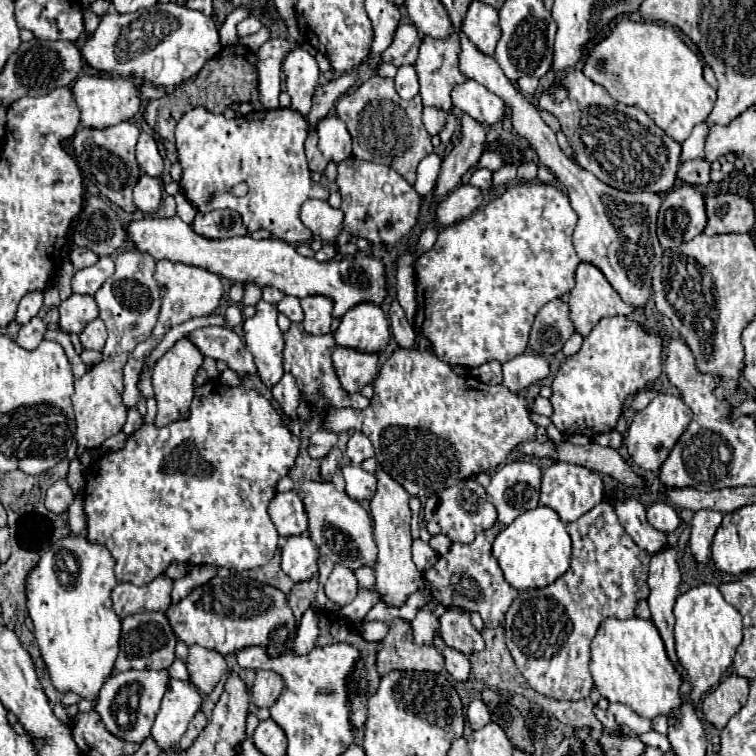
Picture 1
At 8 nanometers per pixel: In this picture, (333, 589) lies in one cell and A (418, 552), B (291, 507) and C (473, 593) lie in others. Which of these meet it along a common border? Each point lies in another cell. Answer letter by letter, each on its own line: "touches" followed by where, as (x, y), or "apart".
A: apart
B: apart
C: apart

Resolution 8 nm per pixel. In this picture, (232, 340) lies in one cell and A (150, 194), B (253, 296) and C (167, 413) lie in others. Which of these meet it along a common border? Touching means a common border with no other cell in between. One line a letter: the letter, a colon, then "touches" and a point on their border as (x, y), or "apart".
A: apart
B: apart
C: touches (195, 346)

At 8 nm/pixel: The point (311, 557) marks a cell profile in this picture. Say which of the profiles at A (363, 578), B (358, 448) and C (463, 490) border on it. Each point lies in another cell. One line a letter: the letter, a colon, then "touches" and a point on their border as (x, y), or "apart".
A: apart
B: apart
C: apart

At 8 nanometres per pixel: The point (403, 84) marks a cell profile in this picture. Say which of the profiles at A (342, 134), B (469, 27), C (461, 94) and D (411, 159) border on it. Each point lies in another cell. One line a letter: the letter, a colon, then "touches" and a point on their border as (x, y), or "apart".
A: apart
B: apart
C: apart
D: touches (399, 94)

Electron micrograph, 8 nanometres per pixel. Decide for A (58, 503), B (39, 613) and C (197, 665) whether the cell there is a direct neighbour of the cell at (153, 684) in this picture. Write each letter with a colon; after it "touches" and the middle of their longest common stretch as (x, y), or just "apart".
A: apart
B: touches (101, 687)
C: apart

